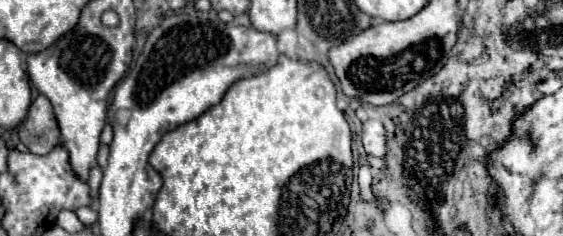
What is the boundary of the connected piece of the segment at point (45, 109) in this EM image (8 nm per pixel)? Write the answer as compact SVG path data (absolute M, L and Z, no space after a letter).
M38 95L32 101L30 113L18 133L22 143L38 155L46 155L60 143L60 131L52 113L52 105L44 95Z

